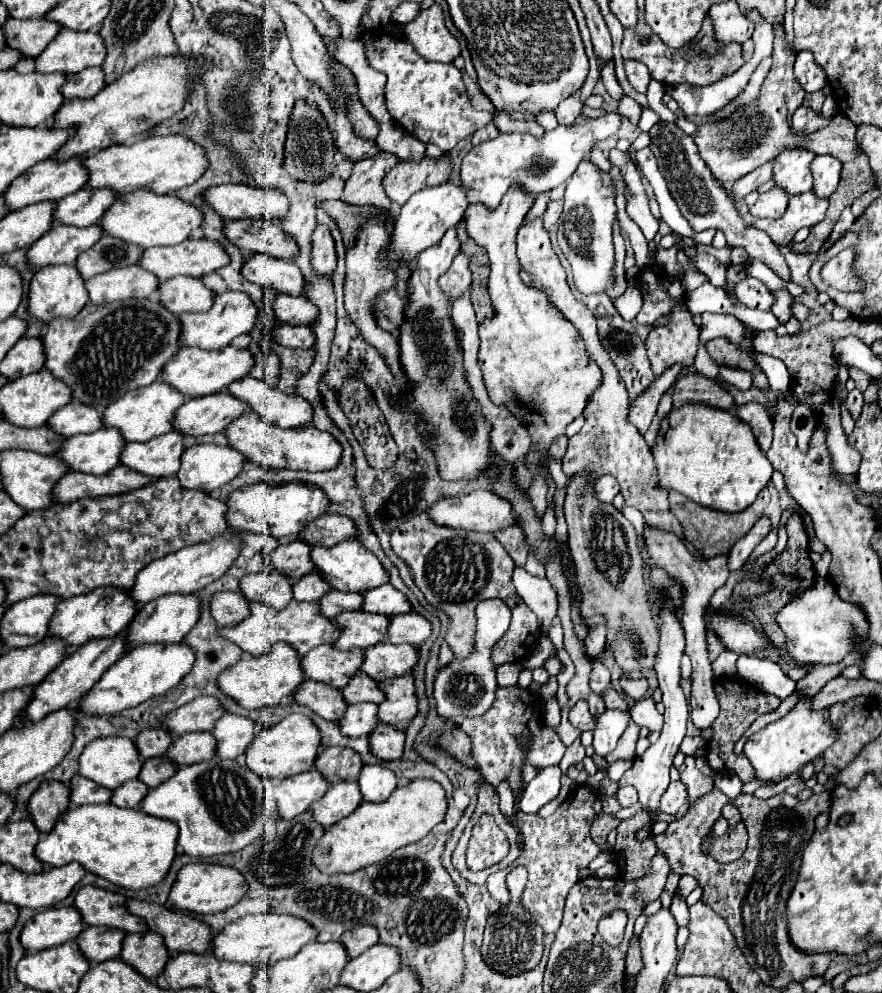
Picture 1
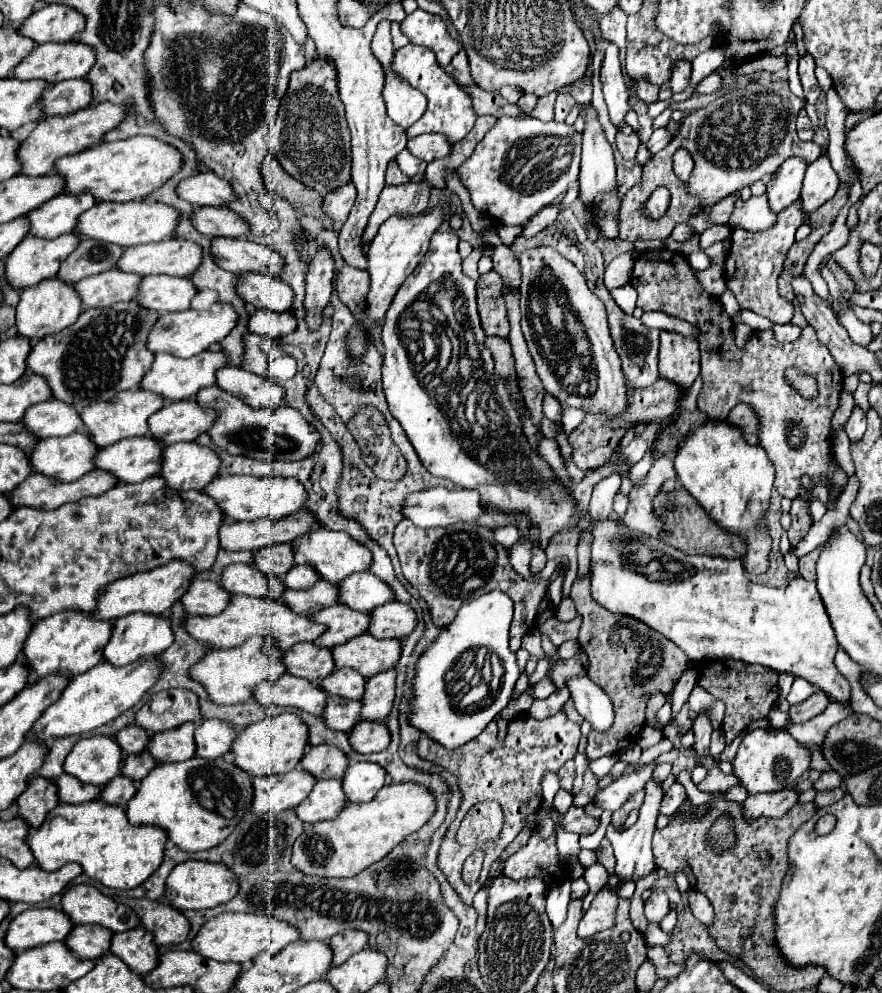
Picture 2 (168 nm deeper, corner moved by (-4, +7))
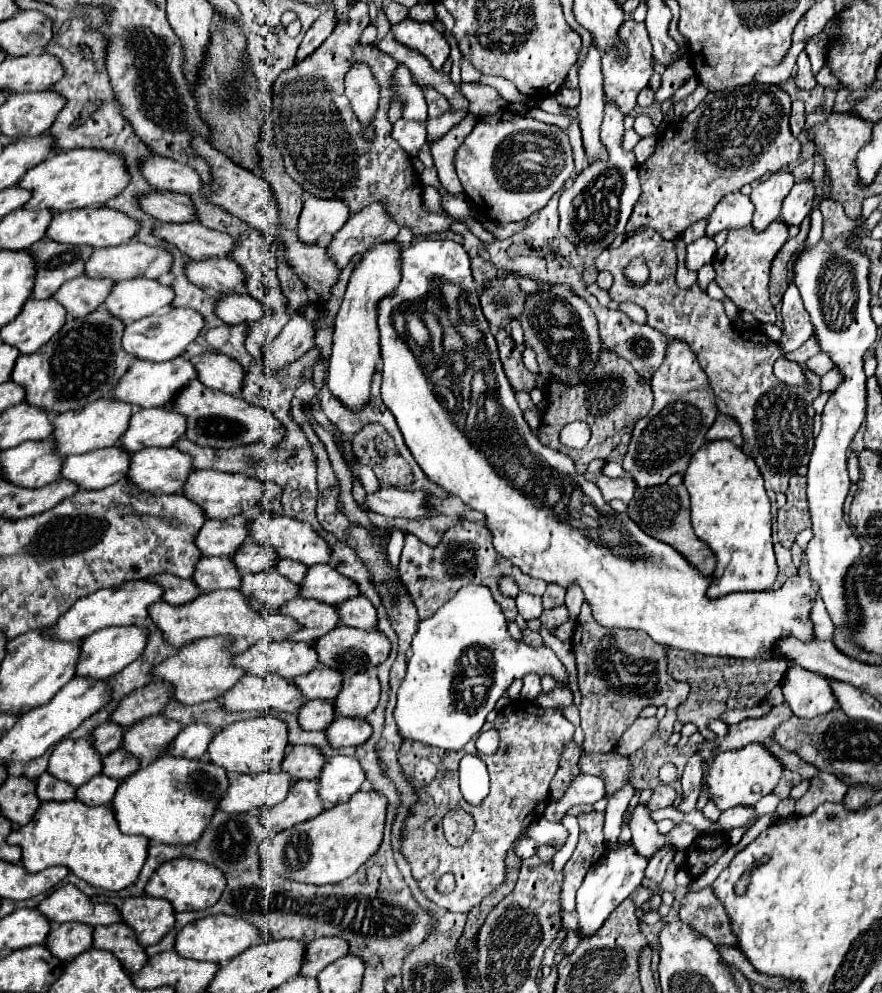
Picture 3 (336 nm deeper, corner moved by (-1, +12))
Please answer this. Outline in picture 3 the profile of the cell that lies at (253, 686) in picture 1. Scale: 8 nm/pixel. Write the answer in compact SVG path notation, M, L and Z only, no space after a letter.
M205 637L205 639L191 641L189 645L179 647L175 655L155 665L151 675L169 683L173 687L171 699L181 705L195 705L195 703L219 699L229 687L233 687L233 683L237 683L237 679L241 679L241 675L245 675L239 667L231 665L233 655L227 651L227 645L229 645L227 637L225 639Z

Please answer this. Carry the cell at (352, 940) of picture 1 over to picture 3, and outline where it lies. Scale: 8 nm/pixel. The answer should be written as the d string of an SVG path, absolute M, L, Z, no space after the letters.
M321 937L315 939L305 947L305 961L301 965L303 977L317 977L329 963L333 963L339 957L345 957L349 947L345 947L343 939L333 937Z

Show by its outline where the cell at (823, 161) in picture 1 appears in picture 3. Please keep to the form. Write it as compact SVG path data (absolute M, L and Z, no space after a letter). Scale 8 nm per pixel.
M811 181L797 183L791 189L791 193L783 199L783 207L781 207L779 219L785 225L801 225L801 221L811 211L811 201L813 201L813 185L811 185Z

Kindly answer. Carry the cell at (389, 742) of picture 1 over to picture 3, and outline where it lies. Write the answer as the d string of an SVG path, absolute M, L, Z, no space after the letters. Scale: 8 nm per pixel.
M335 717L331 725L325 729L327 741L331 747L357 747L365 743L371 735L371 725L365 719L345 719Z

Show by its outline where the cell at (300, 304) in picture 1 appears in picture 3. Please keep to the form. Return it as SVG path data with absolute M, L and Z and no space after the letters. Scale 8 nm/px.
M227 257L189 259L189 263L185 263L185 275L193 285L211 289L215 295L243 291L241 267Z

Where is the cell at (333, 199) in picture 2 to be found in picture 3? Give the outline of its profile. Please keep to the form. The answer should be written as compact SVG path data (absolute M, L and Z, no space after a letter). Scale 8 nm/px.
M309 197L303 203L303 211L299 215L299 227L297 227L299 241L315 245L323 233L329 235L337 233L345 225L347 217L349 209L345 207L345 203L335 199Z

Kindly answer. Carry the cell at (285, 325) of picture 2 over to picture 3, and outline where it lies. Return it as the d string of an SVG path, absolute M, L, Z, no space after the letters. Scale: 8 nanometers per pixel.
M229 293L217 299L215 303L215 315L227 325L249 323L253 319L261 319L261 311L265 311L265 307L261 307L261 303L253 299L251 295Z

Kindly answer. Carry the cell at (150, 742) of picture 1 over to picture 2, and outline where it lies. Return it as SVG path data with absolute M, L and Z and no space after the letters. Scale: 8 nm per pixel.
M134 724L134 726L122 728L122 730L116 734L116 740L118 740L118 744L124 748L126 754L136 754L136 752L140 754L140 752L144 752L146 746L148 746L150 734L148 734L142 726Z

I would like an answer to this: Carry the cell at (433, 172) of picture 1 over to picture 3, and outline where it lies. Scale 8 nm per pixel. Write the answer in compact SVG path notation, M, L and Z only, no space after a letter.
M371 203L367 209L351 215L347 223L333 235L327 255L337 269L345 269L355 255L363 255L373 245L391 241L397 233L397 223L385 215L383 205Z

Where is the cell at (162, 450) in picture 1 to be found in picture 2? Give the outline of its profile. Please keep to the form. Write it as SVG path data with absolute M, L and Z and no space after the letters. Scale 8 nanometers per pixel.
M152 436L128 438L102 448L96 458L96 468L112 472L126 484L144 482L162 472L162 454L164 444L156 442Z

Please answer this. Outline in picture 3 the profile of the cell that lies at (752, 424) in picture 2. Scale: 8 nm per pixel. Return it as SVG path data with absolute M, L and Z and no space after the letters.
M719 415L713 423L713 427L707 433L707 441L717 441L717 439L729 439L733 441L737 447L741 447L743 439L741 439L741 429L737 427L737 423L729 417L729 415Z

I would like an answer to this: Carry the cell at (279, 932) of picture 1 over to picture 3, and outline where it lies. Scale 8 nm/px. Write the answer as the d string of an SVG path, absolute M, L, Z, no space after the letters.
M209 915L205 919L199 919L195 923L185 925L177 937L175 937L175 951L185 959L195 961L210 961L213 963L227 963L241 951L249 949L253 943L261 943L261 937L257 935L255 927L249 927L243 919L233 919L229 915Z

